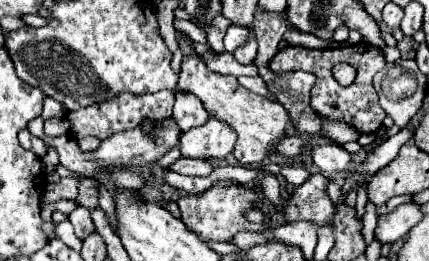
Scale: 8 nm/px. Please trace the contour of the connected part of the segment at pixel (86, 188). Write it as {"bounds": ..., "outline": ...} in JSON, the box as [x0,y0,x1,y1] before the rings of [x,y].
{"bounds":[76,178,100,208],"outline":[[[82,178],[82,186],[80,186],[80,194],[76,196],[76,202],[86,208],[96,208],[98,198],[100,198],[98,184],[100,182],[96,178]]]}

